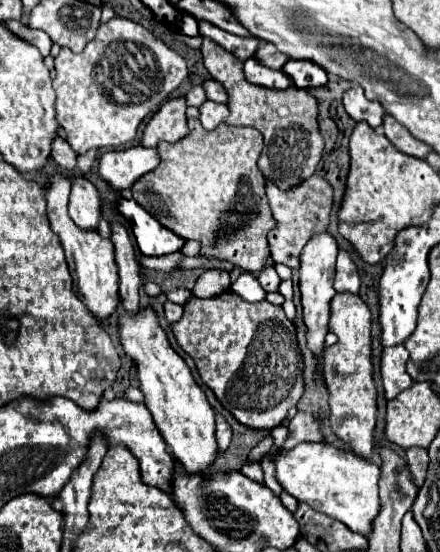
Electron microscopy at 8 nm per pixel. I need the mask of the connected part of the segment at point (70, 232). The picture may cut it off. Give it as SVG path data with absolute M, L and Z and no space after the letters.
M53 175L51 185L45 191L47 197L47 213L51 221L53 233L59 237L61 247L67 257L67 265L73 277L73 285L77 289L77 295L85 303L85 307L91 311L91 315L103 323L107 321L119 305L119 295L117 295L117 263L113 259L113 243L109 239L99 237L97 231L81 231L73 219L67 213L67 203L69 203L69 189L71 183L63 175Z

